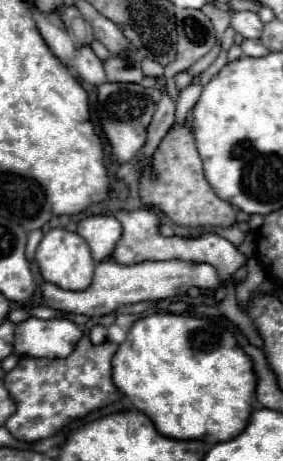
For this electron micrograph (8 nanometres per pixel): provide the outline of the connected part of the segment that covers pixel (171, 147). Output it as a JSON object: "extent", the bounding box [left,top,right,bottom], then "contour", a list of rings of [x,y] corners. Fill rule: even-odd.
{"extent":[138,123,236,227],"contour":[[[174,123],[168,129],[154,153],[150,169],[144,171],[138,179],[138,193],[146,207],[158,209],[182,227],[230,227],[236,223],[236,209],[222,201],[208,185],[202,169],[202,159],[194,147],[192,129],[186,125]]]}

